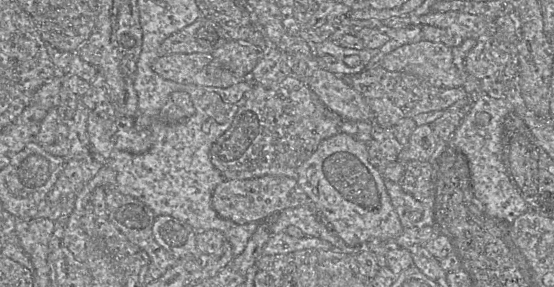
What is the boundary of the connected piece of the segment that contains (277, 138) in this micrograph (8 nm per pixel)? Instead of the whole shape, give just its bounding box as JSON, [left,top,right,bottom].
[211,75,339,180]

